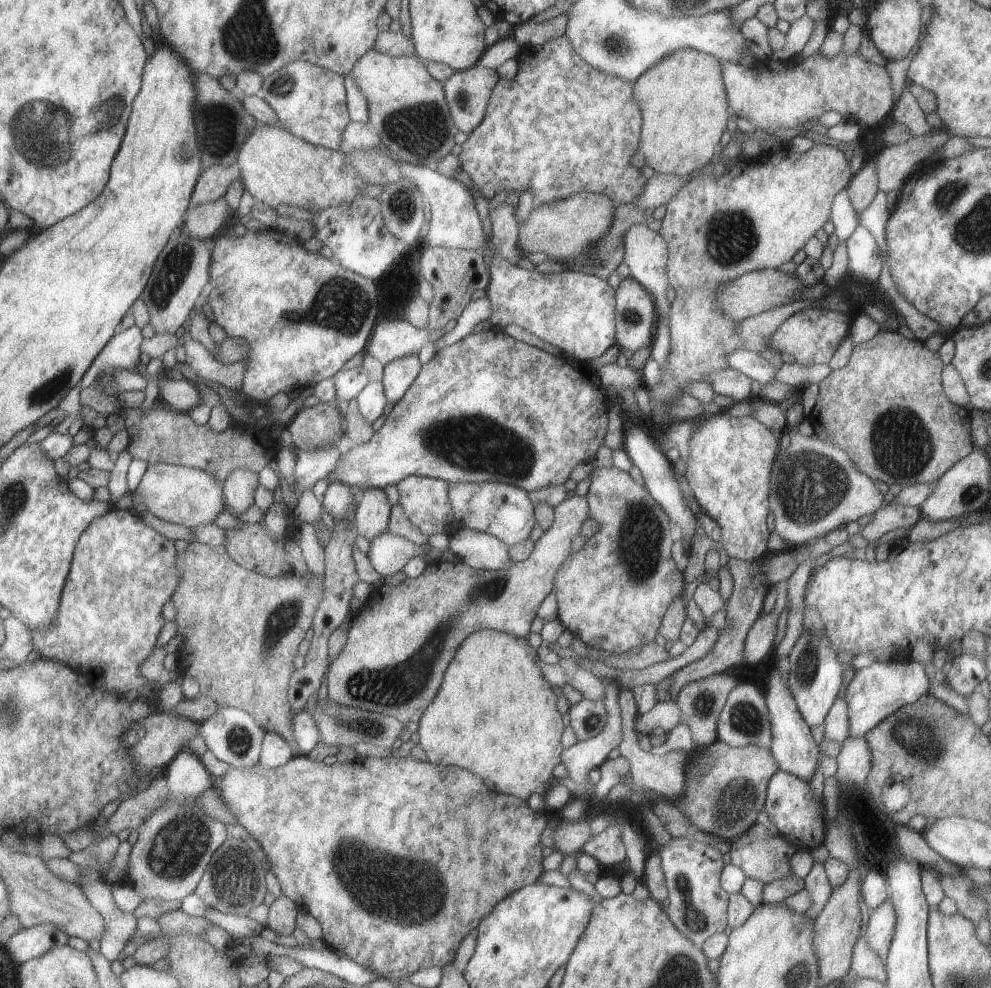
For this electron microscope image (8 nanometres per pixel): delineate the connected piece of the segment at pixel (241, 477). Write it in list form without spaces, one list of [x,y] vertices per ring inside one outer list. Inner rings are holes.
[[[236,468],[223,482],[224,502],[232,512],[242,514],[254,504],[254,492],[258,486],[257,472],[248,468]]]

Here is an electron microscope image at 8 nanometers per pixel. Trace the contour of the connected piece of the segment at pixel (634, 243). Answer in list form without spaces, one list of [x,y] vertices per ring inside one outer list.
[[[634,224],[632,228],[628,228],[628,232],[624,234],[624,258],[623,262],[630,269],[630,276],[637,280],[651,295],[658,308],[658,314],[662,318],[669,318],[671,312],[671,302],[666,296],[669,290],[669,276],[667,273],[668,262],[668,246],[666,240],[660,232],[653,231],[645,224]]]

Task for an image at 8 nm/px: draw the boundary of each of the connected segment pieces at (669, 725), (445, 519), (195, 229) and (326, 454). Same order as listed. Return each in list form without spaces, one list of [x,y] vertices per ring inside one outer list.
[[[670,699],[666,702],[659,702],[648,712],[639,714],[636,717],[636,732],[640,734],[652,733],[654,728],[662,728],[667,733],[682,723],[682,714],[677,700]]]
[[[410,475],[398,483],[399,503],[410,522],[427,537],[432,534],[446,533],[449,535],[458,529],[460,521],[454,516],[454,510],[448,498],[448,481]]]
[[[224,196],[210,203],[200,204],[197,208],[189,210],[184,222],[183,230],[200,240],[206,240],[218,232],[220,226],[224,226],[235,211],[228,206]]]
[[[336,444],[330,448],[312,448],[312,450],[295,450],[296,464],[294,478],[296,482],[297,496],[302,490],[312,488],[320,478],[326,478],[332,474],[332,470],[338,466],[342,455]]]

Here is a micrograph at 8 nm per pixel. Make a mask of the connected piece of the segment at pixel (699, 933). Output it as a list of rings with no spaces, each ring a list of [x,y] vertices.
[[[672,837],[669,844],[658,850],[668,889],[667,914],[674,926],[702,948],[702,944],[716,933],[724,933],[730,900],[728,892],[722,888],[721,874],[725,867],[723,854],[709,844],[686,837]]]

